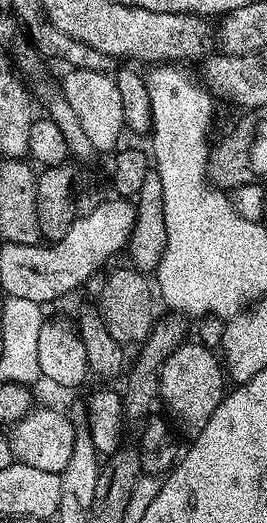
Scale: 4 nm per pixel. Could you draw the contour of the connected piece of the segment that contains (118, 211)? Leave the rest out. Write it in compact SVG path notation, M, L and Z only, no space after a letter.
M124 198L101 199L92 214L76 218L66 230L66 238L55 241L48 248L39 243L16 244L18 270L24 276L24 290L36 290L36 304L47 306L51 300L64 296L84 284L115 252L129 245L132 227L135 226L136 209L128 212L129 201Z

